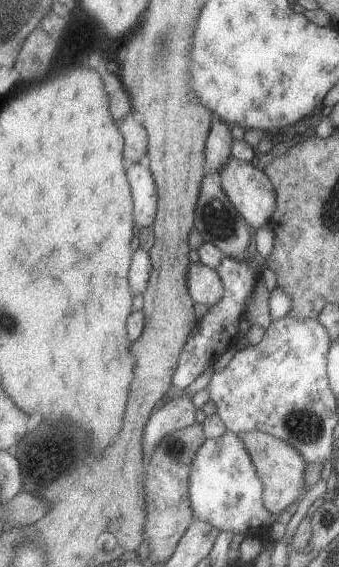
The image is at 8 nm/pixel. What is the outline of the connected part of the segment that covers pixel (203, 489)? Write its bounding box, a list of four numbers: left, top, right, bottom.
[189,432,272,539]

